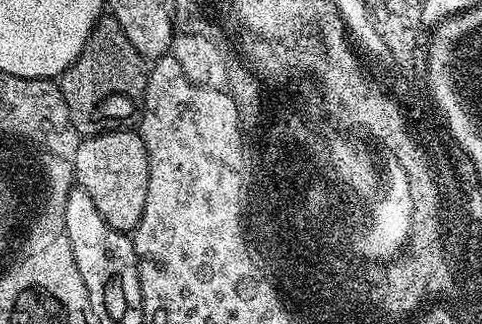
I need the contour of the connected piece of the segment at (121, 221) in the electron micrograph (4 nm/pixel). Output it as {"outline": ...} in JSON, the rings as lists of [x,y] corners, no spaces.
{"outline":[[[107,128],[101,134],[92,134],[82,139],[83,143],[73,153],[74,181],[78,189],[89,192],[89,200],[101,212],[101,216],[114,230],[134,231],[145,212],[145,198],[149,192],[149,156],[147,145],[143,143],[143,135],[134,129]]]}

